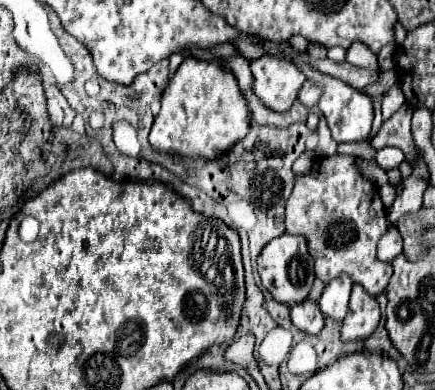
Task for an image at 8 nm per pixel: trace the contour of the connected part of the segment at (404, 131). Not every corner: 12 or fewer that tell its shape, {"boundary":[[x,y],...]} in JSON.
{"boundary":[[403,105],[379,133],[371,147],[395,145],[415,159],[419,149],[411,135],[409,105]]}

